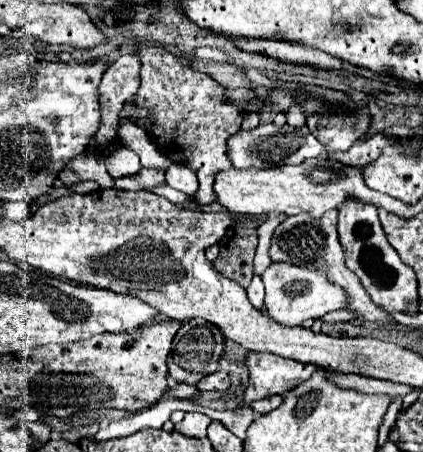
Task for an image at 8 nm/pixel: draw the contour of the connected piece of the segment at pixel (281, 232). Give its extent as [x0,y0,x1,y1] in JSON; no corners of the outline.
[269,210,395,324]

